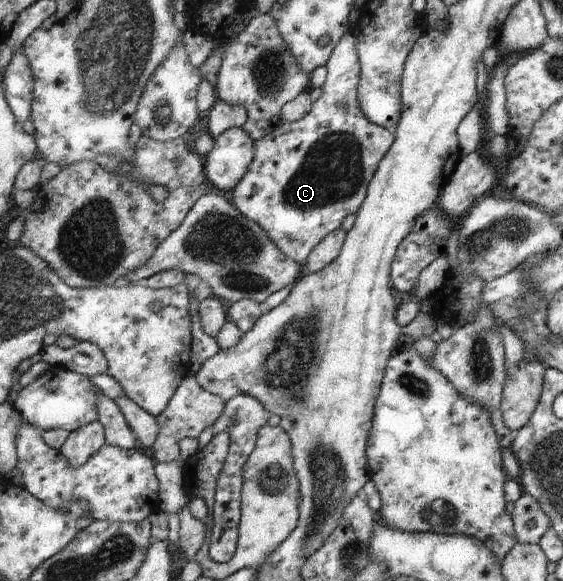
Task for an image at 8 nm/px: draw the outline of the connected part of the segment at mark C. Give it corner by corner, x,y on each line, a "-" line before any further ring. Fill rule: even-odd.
351,31
346,32
325,66
327,75
321,96
304,118
283,123
254,142
253,161
231,192
231,202
237,211
255,222
285,259
293,260
299,266
305,264
309,254
325,236
340,228
347,216
359,211
379,162
395,142
393,133
370,122
360,110
357,99
360,63
354,43

